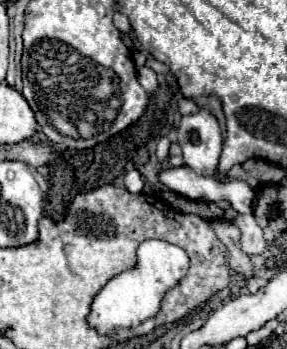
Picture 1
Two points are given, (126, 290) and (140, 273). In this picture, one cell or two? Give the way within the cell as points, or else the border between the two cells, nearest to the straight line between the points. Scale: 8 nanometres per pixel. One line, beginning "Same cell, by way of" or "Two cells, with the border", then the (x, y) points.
Same cell, by way of (134, 282)

